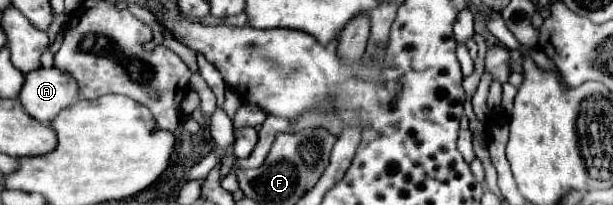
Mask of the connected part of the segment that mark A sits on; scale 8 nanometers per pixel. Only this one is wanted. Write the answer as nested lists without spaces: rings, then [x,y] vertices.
[[[41,68],[25,76],[19,100],[29,116],[39,122],[51,122],[61,110],[79,100],[79,86],[69,72]]]

